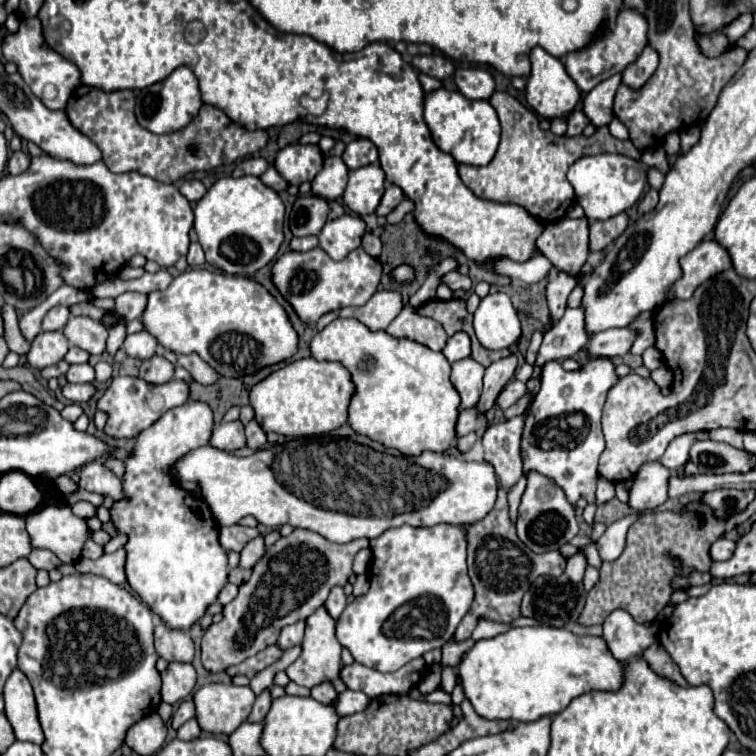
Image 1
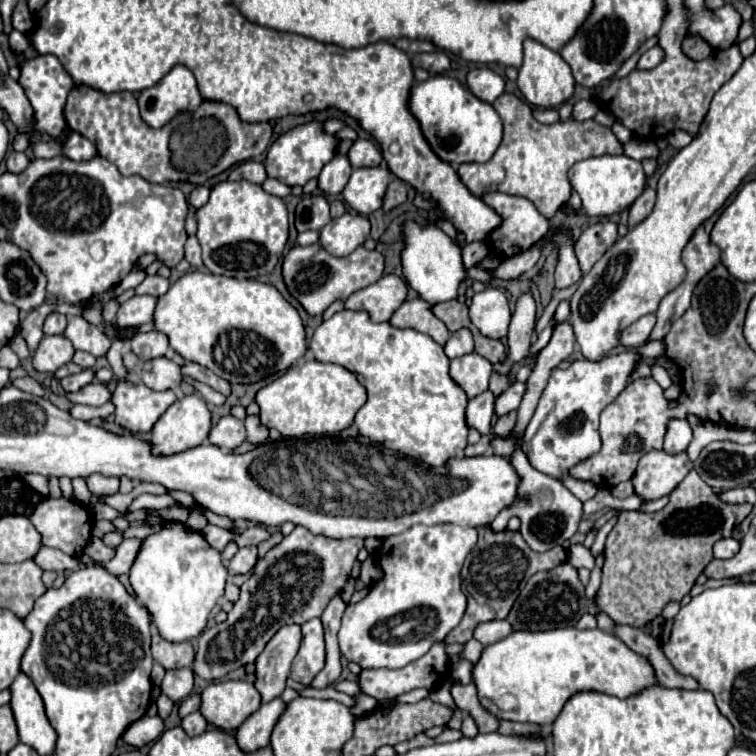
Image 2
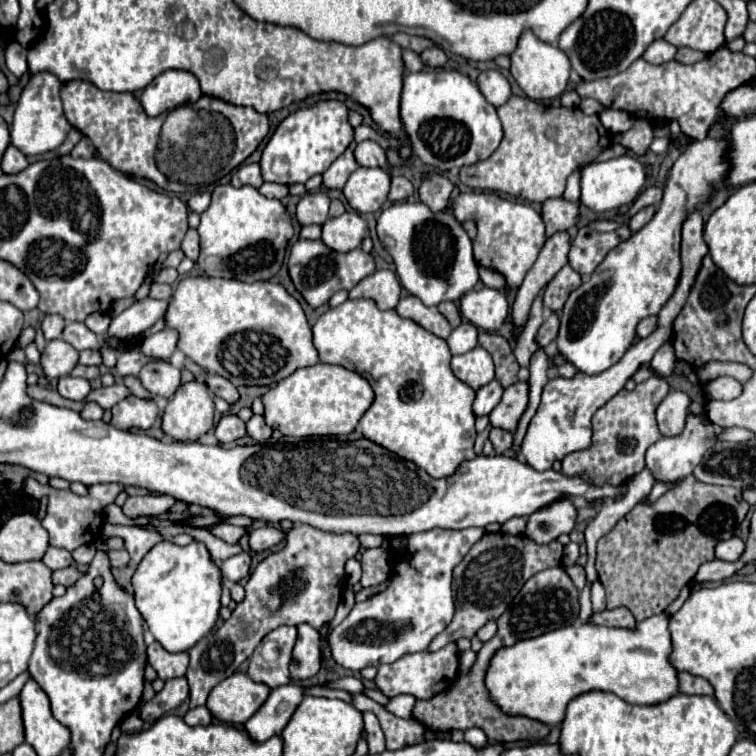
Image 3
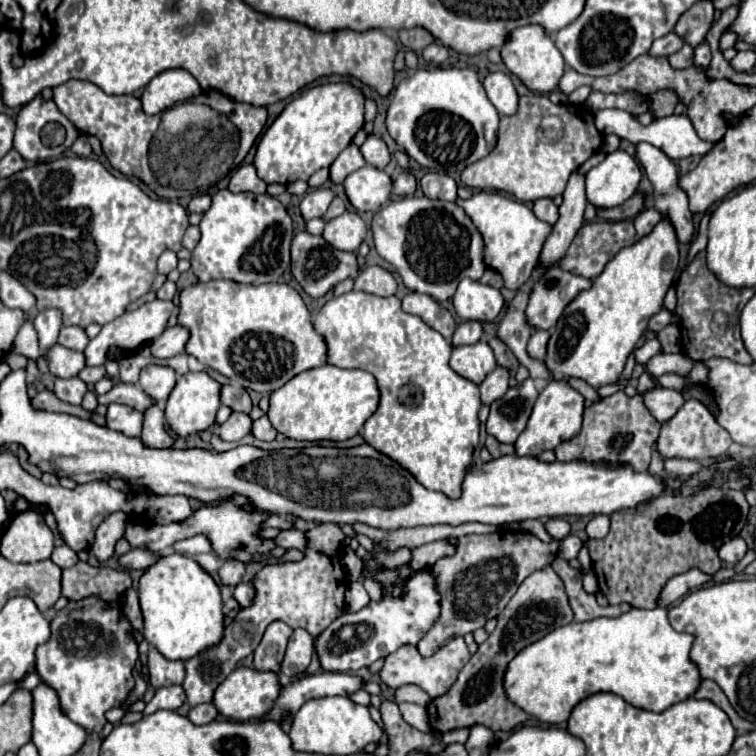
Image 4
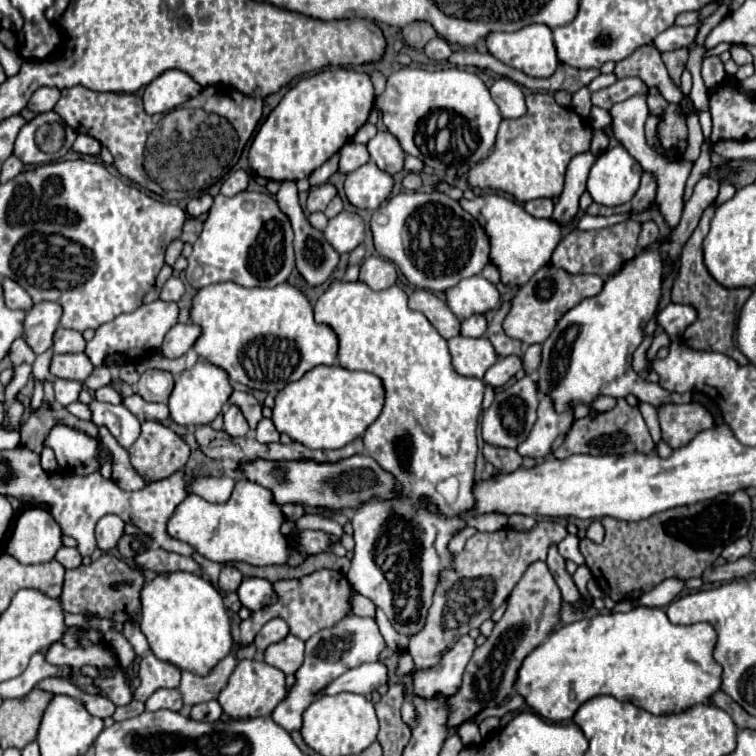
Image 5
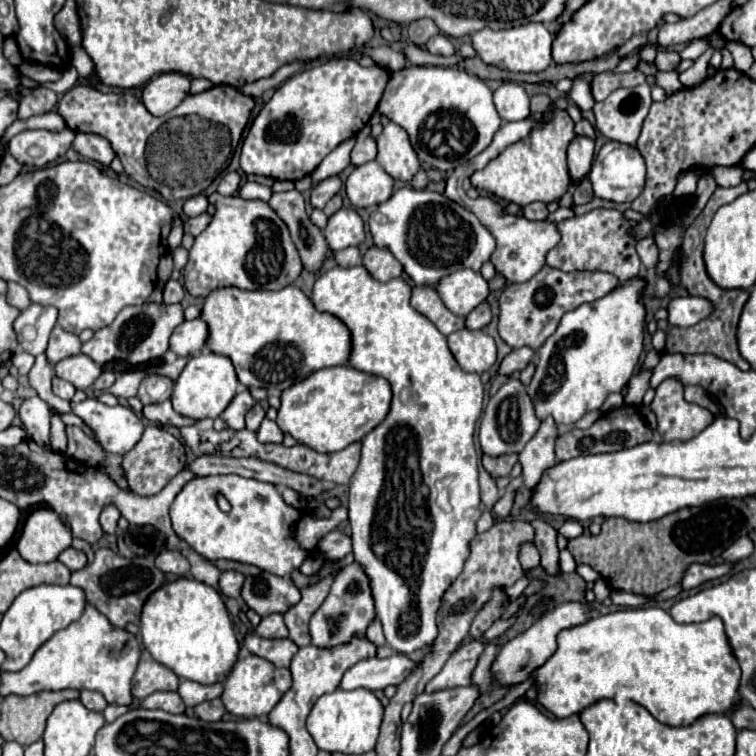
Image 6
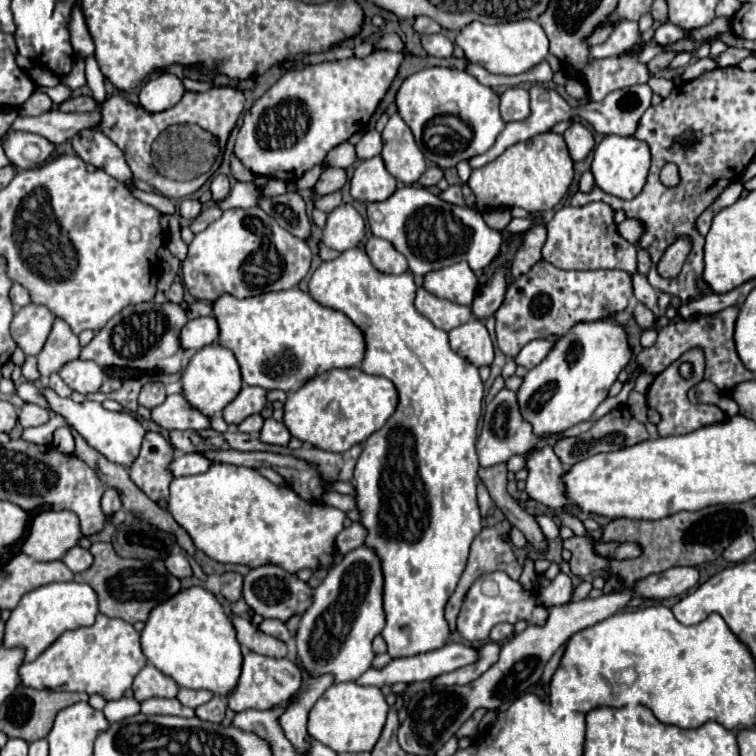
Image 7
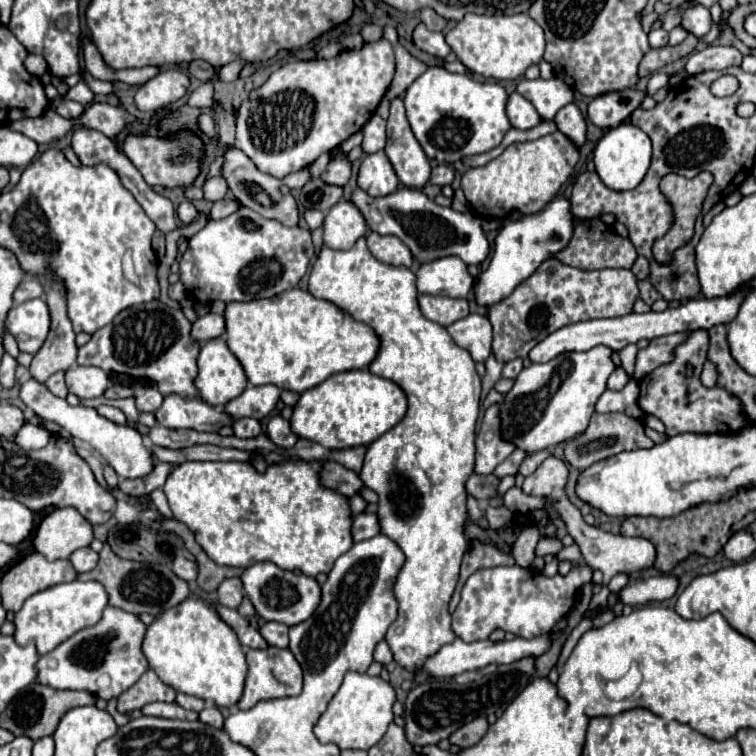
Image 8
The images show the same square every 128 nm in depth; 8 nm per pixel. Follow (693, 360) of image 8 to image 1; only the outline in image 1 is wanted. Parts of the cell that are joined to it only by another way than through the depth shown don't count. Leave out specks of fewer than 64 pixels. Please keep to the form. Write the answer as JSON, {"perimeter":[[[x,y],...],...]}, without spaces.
{"perimeter":[[[660,462],[644,464],[644,468],[640,468],[640,472],[634,476],[634,484],[630,488],[630,508],[636,512],[652,512],[662,506],[668,498],[668,476],[668,468],[664,468]]]}

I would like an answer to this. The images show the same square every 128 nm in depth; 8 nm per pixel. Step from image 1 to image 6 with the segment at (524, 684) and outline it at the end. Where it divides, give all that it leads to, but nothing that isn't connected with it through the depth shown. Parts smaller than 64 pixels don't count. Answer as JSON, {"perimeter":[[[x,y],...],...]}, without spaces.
{"perimeter":[[[644,606],[610,612],[590,618],[580,626],[566,628],[558,636],[558,650],[532,674],[532,678],[538,686],[536,700],[556,718],[568,718],[602,698],[610,698],[614,702],[632,700],[642,704],[662,724],[688,726],[704,714],[728,714],[732,704],[738,700],[736,688],[740,666],[732,656],[718,616],[698,624],[678,624],[666,610]]]}

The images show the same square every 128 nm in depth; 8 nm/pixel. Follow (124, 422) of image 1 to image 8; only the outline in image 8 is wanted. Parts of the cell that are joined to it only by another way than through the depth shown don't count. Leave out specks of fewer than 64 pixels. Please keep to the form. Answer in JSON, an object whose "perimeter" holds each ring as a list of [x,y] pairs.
{"perimeter":[[[34,378],[26,380],[20,386],[20,398],[40,418],[58,422],[72,438],[88,442],[116,470],[116,474],[120,478],[138,478],[138,476],[146,476],[152,470],[154,464],[152,464],[150,450],[144,446],[142,434],[134,426],[130,426],[130,424],[116,424],[116,422],[100,416],[96,412],[96,408],[88,408],[88,406],[82,406],[82,404],[70,406],[64,398],[58,398],[52,392],[48,392],[48,388],[42,382],[34,380]]]}

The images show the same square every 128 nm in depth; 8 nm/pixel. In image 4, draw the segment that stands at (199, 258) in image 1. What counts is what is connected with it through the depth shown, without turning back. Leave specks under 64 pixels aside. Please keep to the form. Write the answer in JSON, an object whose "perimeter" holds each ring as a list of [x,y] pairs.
{"perimeter":[[[190,226],[190,228],[186,230],[186,234],[184,234],[182,246],[188,248],[188,250],[194,250],[196,244],[198,244],[198,240],[200,240],[200,230],[198,230],[198,226]]]}

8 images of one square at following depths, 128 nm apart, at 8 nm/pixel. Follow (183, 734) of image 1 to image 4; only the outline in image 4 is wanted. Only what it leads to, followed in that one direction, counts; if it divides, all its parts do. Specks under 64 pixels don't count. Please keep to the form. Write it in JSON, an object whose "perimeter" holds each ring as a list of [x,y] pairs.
{"perimeter":[[[198,704],[190,710],[188,720],[194,724],[208,724],[218,716],[218,710],[214,708],[214,704]]]}

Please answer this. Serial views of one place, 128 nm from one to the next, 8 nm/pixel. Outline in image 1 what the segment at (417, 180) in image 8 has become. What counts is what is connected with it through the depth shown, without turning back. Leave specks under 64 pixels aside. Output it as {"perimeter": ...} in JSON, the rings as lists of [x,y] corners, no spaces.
{"perimeter":[[[356,138],[346,146],[342,160],[350,170],[362,168],[364,164],[376,164],[378,162],[378,150],[370,140]]]}

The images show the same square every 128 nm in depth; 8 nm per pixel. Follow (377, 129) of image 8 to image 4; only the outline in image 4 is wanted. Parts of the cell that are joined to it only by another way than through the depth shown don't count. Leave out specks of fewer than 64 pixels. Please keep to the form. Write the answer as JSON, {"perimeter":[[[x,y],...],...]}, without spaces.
{"perimeter":[[[350,144],[350,146],[344,148],[344,150],[340,152],[340,156],[332,162],[332,166],[330,166],[330,180],[332,180],[334,184],[342,184],[348,174],[352,174],[354,170],[362,168],[364,164],[366,164],[366,160],[360,156],[358,146],[356,146],[356,144]]]}

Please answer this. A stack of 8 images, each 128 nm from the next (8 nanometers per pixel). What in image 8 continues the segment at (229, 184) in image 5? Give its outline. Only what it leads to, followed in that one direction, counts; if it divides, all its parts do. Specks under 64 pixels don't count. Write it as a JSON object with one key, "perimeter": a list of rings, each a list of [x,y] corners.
{"perimeter":[[[216,176],[216,178],[210,178],[206,184],[204,184],[204,198],[210,200],[210,202],[218,202],[226,196],[228,192],[228,184],[224,180],[224,176]]]}

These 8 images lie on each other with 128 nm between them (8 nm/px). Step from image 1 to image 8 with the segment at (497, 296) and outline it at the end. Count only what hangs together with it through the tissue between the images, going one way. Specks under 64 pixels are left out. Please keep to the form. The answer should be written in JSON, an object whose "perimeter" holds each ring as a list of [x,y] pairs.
{"perimeter":[[[446,256],[420,266],[416,278],[418,292],[434,296],[466,298],[474,286],[474,278],[468,274],[466,264],[456,256]]]}

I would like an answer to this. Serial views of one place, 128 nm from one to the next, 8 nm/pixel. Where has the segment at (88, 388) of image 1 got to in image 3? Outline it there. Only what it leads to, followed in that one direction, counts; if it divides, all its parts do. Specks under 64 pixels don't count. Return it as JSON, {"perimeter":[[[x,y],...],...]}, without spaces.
{"perimeter":[[[112,384],[108,388],[96,388],[90,390],[90,394],[84,398],[84,402],[96,402],[102,408],[112,408],[114,404],[118,404],[120,400],[124,400],[124,396],[128,396],[130,390],[124,384]]]}

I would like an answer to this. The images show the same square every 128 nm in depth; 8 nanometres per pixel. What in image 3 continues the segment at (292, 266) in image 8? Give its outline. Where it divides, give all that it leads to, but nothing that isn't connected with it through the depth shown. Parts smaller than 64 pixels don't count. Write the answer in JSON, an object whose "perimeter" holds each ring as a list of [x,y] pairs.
{"perimeter":[[[220,184],[212,192],[212,204],[200,214],[198,234],[198,264],[206,276],[256,282],[270,280],[278,274],[284,262],[288,240],[294,232],[290,214],[280,200],[270,200],[252,186],[234,188],[232,184]]]}

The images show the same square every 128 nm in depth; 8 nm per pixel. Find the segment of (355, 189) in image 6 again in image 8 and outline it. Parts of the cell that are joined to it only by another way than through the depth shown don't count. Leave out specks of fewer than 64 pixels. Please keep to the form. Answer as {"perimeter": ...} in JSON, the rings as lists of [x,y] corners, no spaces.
{"perimeter":[[[382,150],[376,154],[368,154],[362,160],[358,172],[358,186],[370,196],[388,196],[398,188],[398,178]]]}

